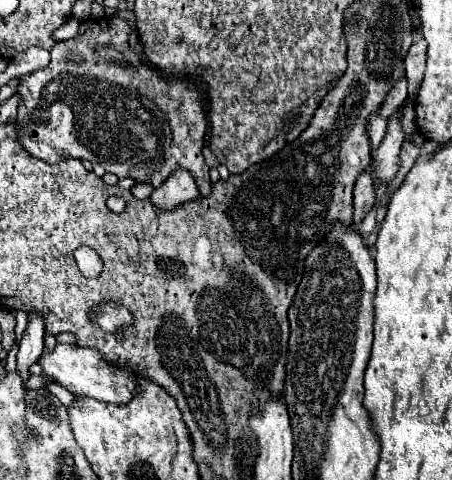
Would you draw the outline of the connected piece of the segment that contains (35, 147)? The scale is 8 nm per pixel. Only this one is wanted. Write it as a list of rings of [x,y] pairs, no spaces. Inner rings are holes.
[[[120,17],[88,19],[78,31],[84,35],[68,39],[66,45],[64,41],[54,45],[50,67],[26,75],[18,85],[18,93],[22,95],[16,119],[20,141],[30,155],[46,163],[86,159],[100,163],[118,179],[130,177],[136,183],[150,183],[154,189],[174,169],[184,167],[196,179],[200,197],[206,197],[212,185],[202,157],[206,137],[204,97],[192,81],[166,77],[142,62],[128,45],[128,31],[128,23]],[[96,45],[112,45],[124,59],[102,59],[94,51]],[[68,47],[82,53],[86,61],[82,65],[66,61],[64,53],[70,51]],[[135,60],[136,71],[143,78],[138,83],[134,83]],[[62,111],[70,111],[70,131],[62,131]]]

